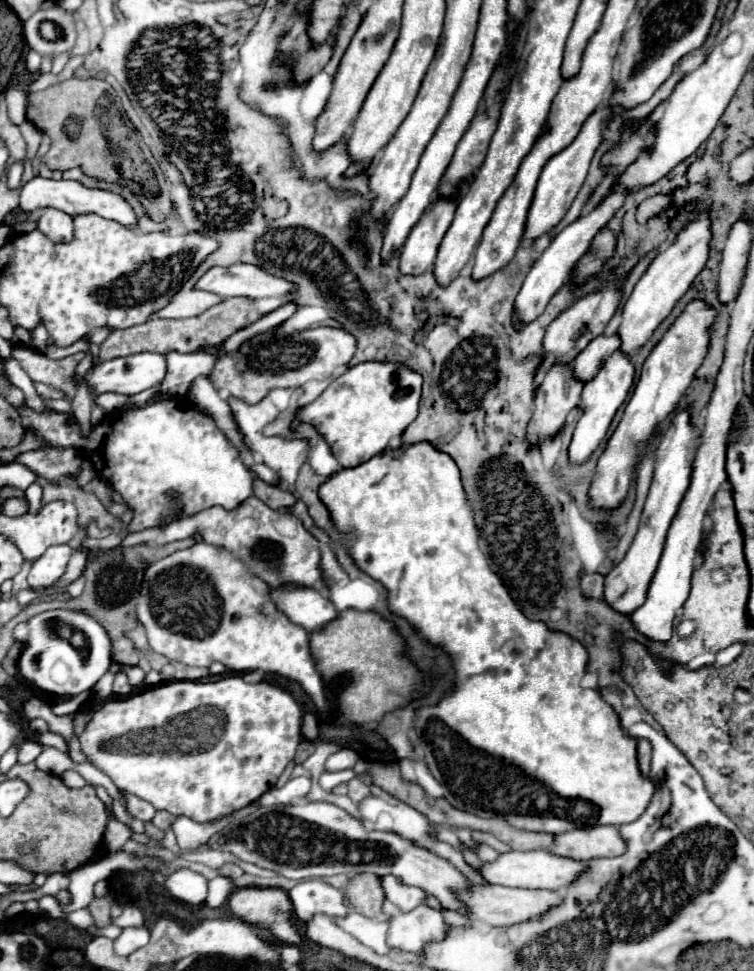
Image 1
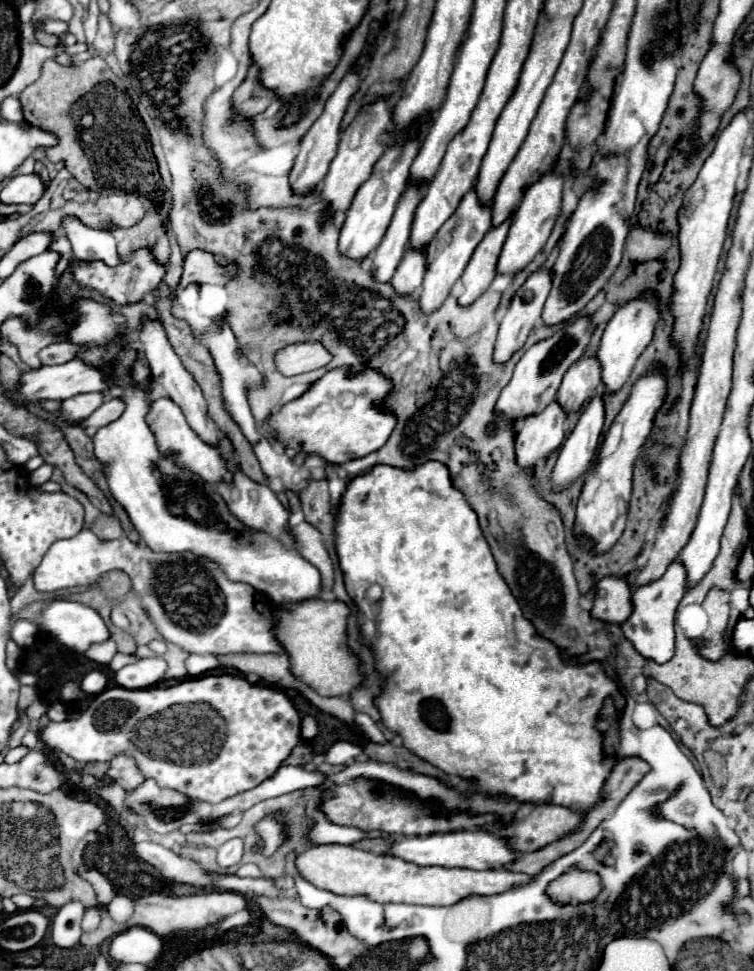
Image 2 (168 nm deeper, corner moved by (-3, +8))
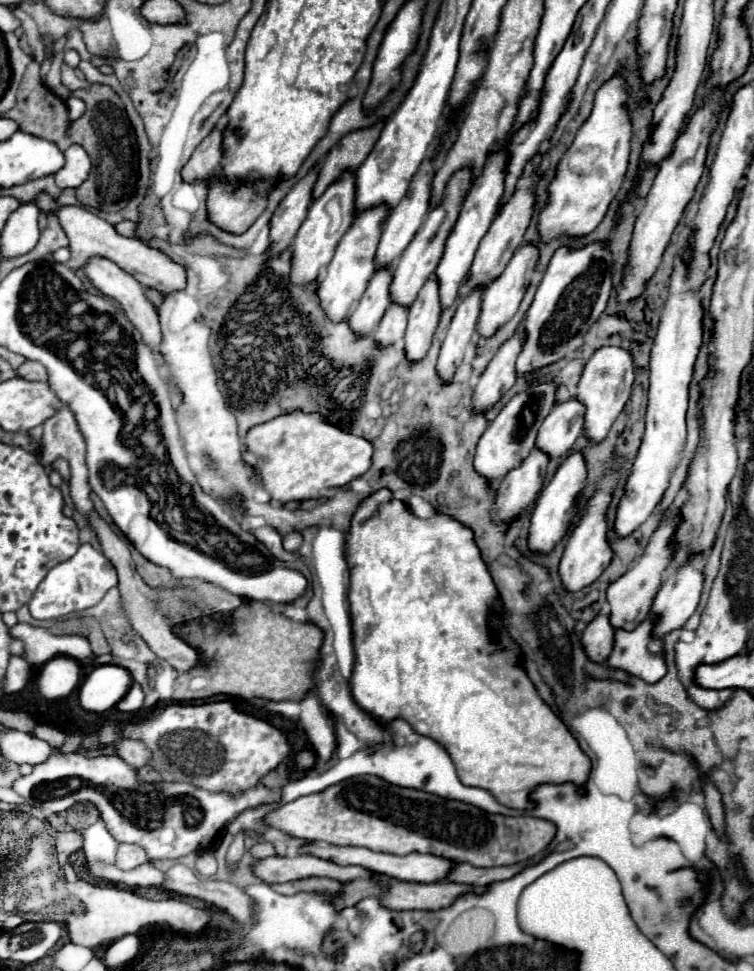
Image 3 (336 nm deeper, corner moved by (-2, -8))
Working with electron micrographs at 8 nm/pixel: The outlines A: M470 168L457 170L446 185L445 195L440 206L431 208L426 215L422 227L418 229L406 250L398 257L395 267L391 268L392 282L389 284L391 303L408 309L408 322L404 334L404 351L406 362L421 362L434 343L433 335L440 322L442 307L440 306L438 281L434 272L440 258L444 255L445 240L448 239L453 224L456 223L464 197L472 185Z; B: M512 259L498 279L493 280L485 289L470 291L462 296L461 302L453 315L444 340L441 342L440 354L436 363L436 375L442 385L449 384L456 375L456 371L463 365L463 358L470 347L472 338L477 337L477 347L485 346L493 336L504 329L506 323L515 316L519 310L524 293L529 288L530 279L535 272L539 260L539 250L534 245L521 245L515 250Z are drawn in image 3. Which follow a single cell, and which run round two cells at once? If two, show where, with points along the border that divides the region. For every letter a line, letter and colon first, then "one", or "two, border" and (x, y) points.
A: two, border (433, 275), (420, 288), (408, 309)
B: two, border (483, 289), (479, 313), (475, 323), (475, 335)

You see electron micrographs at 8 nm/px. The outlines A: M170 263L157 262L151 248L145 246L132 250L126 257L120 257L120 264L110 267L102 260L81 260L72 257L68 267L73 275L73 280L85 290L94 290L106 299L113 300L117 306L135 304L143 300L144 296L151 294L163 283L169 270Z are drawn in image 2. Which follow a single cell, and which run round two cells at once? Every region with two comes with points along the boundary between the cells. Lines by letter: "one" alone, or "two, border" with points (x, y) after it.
A: one

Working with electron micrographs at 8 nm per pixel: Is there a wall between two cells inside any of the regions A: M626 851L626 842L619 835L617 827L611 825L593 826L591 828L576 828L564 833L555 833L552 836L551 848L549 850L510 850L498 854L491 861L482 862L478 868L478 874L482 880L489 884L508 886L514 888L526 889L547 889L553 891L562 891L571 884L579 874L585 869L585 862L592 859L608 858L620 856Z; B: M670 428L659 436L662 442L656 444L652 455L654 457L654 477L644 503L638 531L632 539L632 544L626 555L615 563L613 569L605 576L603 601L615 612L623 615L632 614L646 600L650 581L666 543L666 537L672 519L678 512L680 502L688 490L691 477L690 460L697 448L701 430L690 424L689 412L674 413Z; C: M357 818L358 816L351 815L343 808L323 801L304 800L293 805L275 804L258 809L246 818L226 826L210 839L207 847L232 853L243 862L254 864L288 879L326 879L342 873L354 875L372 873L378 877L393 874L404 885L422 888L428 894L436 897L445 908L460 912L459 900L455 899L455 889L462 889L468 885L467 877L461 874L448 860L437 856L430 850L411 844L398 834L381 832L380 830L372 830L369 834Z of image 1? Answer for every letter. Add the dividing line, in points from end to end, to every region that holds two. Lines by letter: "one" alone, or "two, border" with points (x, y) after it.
A: two, border (548, 851), (555, 855), (581, 860), (584, 863)
B: one
C: one

